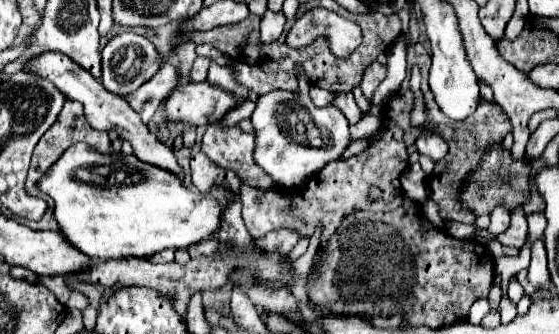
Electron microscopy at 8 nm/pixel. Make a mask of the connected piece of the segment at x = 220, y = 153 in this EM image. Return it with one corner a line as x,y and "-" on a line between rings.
218,123
208,125
200,149
220,167
236,171
242,181
262,189
268,189
272,185
270,175
262,173
262,169
258,169
252,159
254,137
250,133
244,133
240,127
222,129

